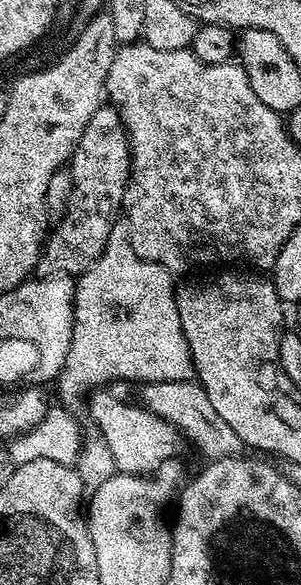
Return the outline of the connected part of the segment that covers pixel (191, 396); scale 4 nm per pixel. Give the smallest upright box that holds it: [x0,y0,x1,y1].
[143,380,245,458]

